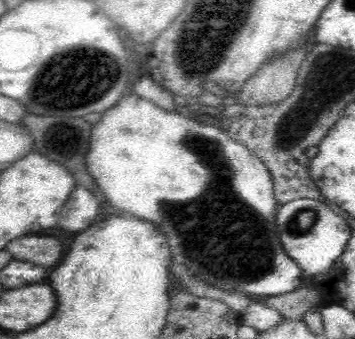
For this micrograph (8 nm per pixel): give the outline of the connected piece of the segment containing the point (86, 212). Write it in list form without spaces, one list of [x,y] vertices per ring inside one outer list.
[[[81,182],[74,185],[70,193],[58,225],[66,231],[86,231],[100,219],[100,207],[94,194],[81,186]]]

